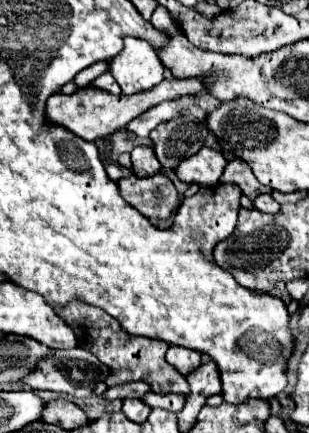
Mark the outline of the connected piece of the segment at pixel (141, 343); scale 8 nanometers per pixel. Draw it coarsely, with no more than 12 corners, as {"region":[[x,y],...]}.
{"region":[[80,300],[56,314],[110,368],[106,386],[140,380],[188,396],[168,344],[128,336]]}

